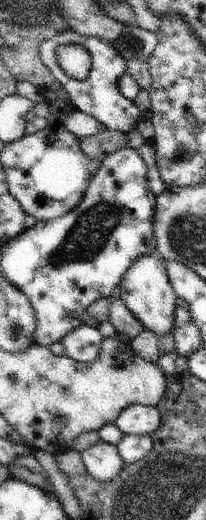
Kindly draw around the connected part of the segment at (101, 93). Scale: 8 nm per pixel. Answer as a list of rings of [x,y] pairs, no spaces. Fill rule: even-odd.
[[[75,30],[61,31],[53,35],[53,38],[47,39],[40,44],[40,55],[44,65],[51,71],[51,74],[57,79],[57,82],[60,82],[60,85],[65,89],[71,104],[76,109],[96,118],[103,124],[103,127],[127,135],[131,130],[135,130],[137,124],[144,119],[142,112],[134,101],[125,98],[118,89],[118,80],[127,70],[128,61],[114,49],[113,45],[110,45],[108,40],[99,37],[86,37]],[[69,43],[82,44],[91,55],[91,72],[84,81],[69,78],[69,76],[61,70],[59,64],[57,64],[56,48],[60,44]]]

